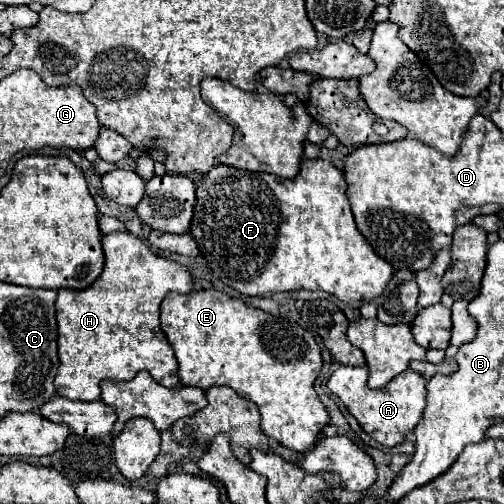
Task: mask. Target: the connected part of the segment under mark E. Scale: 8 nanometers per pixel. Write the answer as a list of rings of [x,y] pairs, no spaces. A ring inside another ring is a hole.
[[[196,290],[190,294],[170,292],[160,306],[160,326],[176,352],[178,376],[184,386],[208,390],[212,386],[230,386],[238,396],[252,400],[262,416],[262,432],[296,452],[308,452],[316,442],[322,426],[328,424],[328,412],[314,392],[314,380],[322,368],[320,348],[312,332],[300,328],[294,320],[276,318],[260,308],[246,306],[218,290]]]

